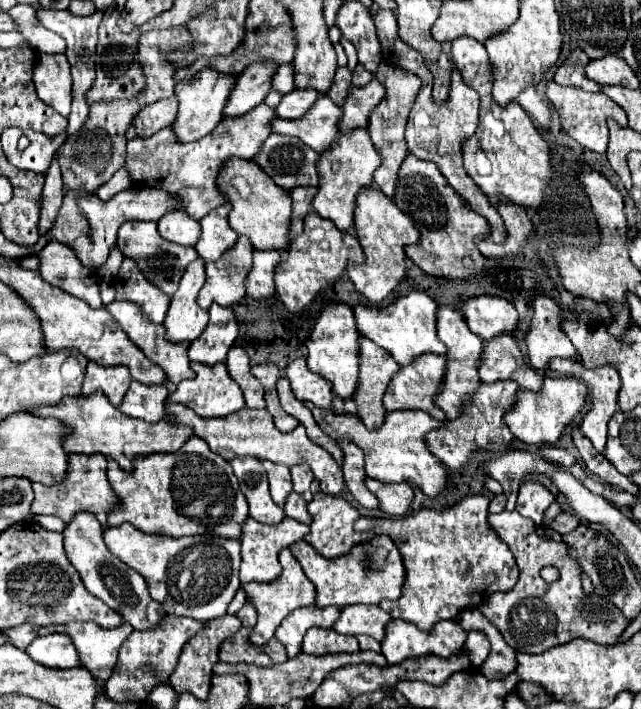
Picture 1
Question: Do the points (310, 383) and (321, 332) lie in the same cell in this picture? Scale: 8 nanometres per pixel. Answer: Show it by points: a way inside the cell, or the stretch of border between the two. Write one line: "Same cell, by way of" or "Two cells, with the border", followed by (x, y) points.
Two cells, with the border (305, 358), (308, 368), (312, 372), (315, 372), (317, 375), (323, 376), (332, 385), (332, 390), (338, 396), (340, 396), (341, 399), (343, 399)

